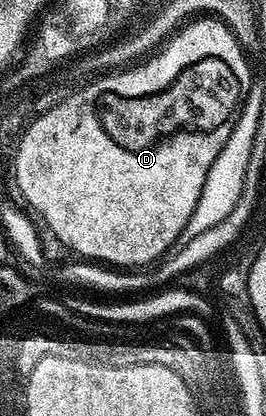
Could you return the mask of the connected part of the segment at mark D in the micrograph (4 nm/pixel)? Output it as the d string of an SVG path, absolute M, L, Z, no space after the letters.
M201 16L188 24L182 25L162 45L161 53L155 56L155 61L148 62L145 70L132 69L123 72L121 78L101 80L97 86L89 86L83 93L73 97L73 100L59 104L58 110L49 114L49 118L41 118L40 123L32 129L26 130L24 144L16 143L17 151L17 186L23 197L29 201L29 206L38 215L40 221L51 224L51 232L63 240L66 251L73 250L85 260L96 260L101 264L108 264L113 268L145 268L148 262L156 263L157 257L168 255L172 242L176 239L184 226L191 220L191 214L196 208L200 192L203 190L204 180L208 169L211 168L220 150L226 144L236 126L237 118L241 114L249 86L249 66L245 63L246 55L240 43L234 38L232 31L213 16Z

